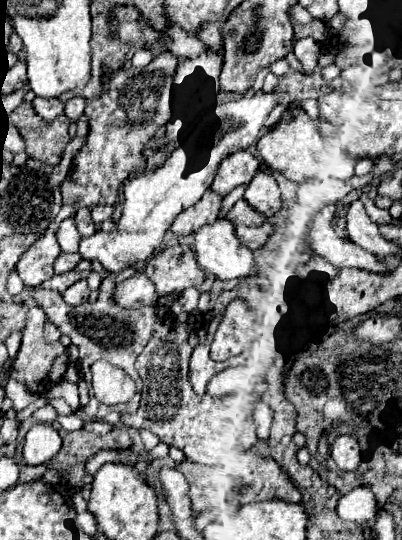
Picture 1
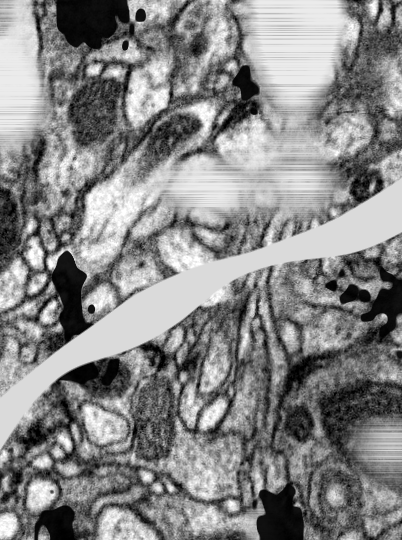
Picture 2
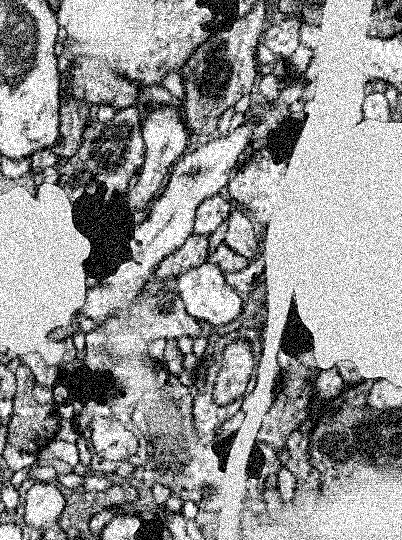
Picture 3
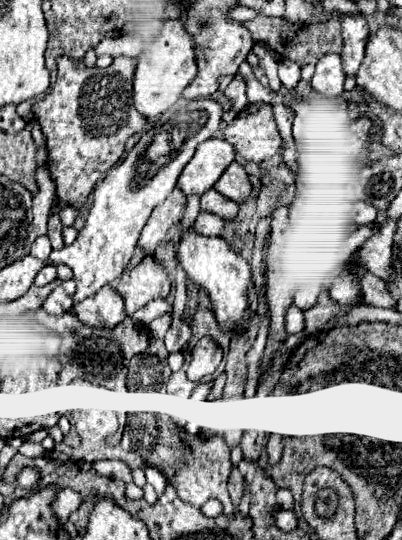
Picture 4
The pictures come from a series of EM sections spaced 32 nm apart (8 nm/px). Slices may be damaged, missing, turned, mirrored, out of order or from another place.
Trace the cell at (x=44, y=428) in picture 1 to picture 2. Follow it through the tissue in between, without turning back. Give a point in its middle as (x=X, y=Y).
(x=43, y=492)

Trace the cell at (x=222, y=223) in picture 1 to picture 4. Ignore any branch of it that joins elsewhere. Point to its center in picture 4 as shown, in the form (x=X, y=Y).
(x=227, y=278)

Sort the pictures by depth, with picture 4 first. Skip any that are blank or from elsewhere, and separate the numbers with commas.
4, 2, 1, 3

